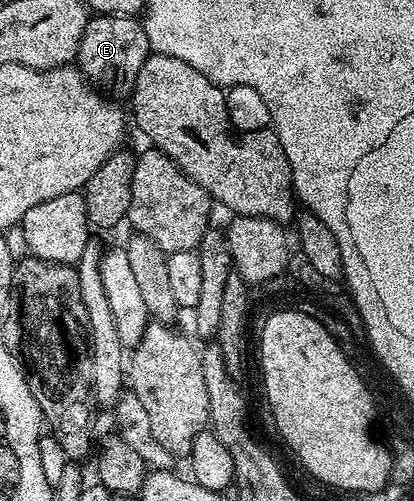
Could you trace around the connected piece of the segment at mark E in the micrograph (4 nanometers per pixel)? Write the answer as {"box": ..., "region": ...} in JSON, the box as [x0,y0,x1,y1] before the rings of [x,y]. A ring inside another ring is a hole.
{"box":[75,16,150,94],"region":[[[93,16],[80,40],[75,64],[97,90],[108,93],[131,94],[132,84],[142,71],[142,63],[150,55],[146,31],[136,17]]]}

